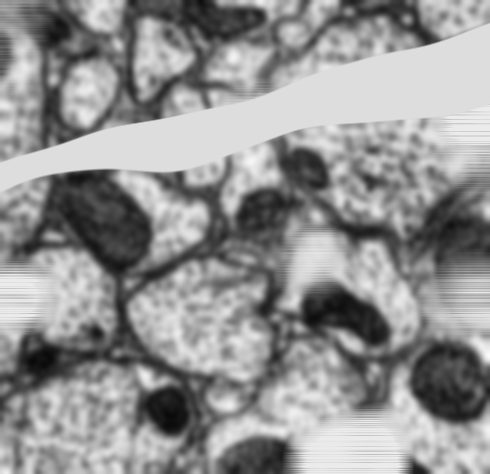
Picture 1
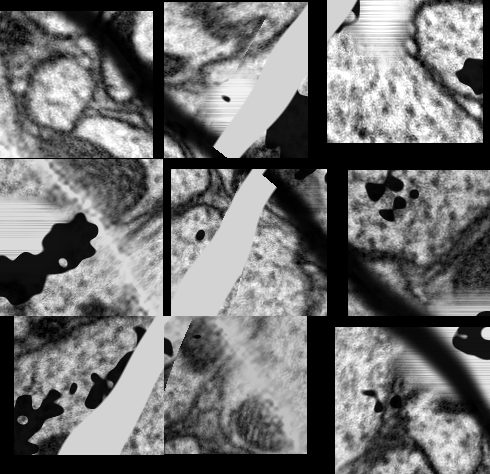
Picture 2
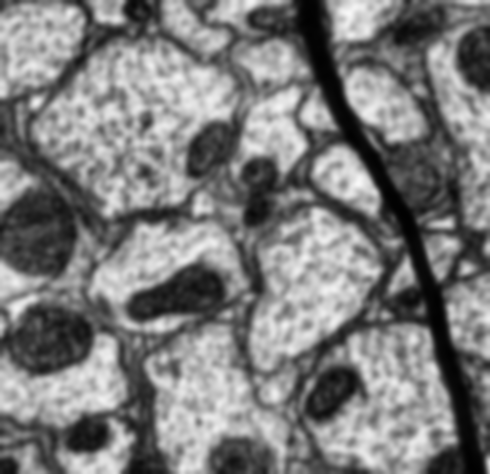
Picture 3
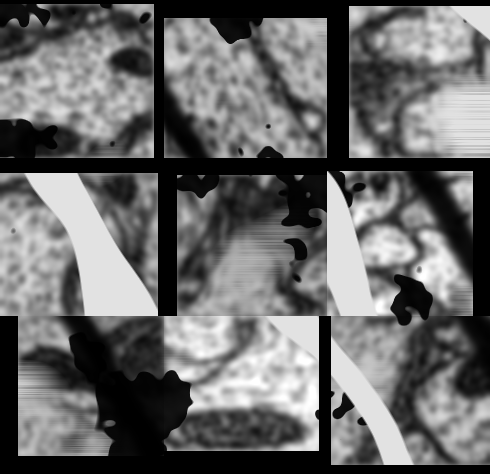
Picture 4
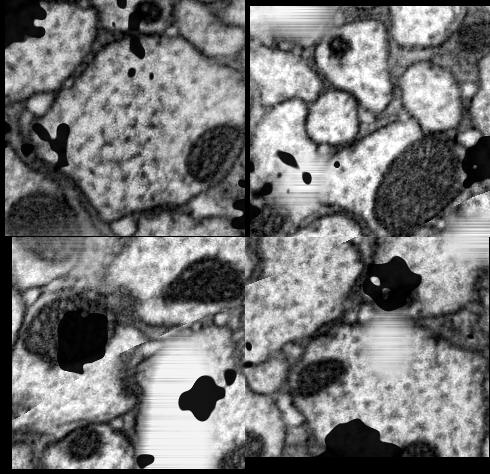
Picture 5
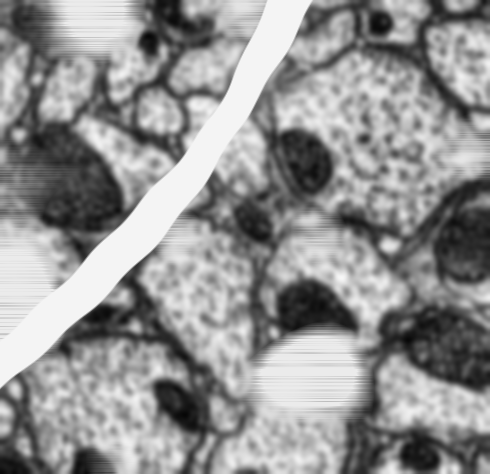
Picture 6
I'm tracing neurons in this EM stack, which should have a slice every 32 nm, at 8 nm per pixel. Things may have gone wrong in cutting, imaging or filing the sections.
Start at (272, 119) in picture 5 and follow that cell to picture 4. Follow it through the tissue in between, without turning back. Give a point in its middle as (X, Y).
(452, 273)

